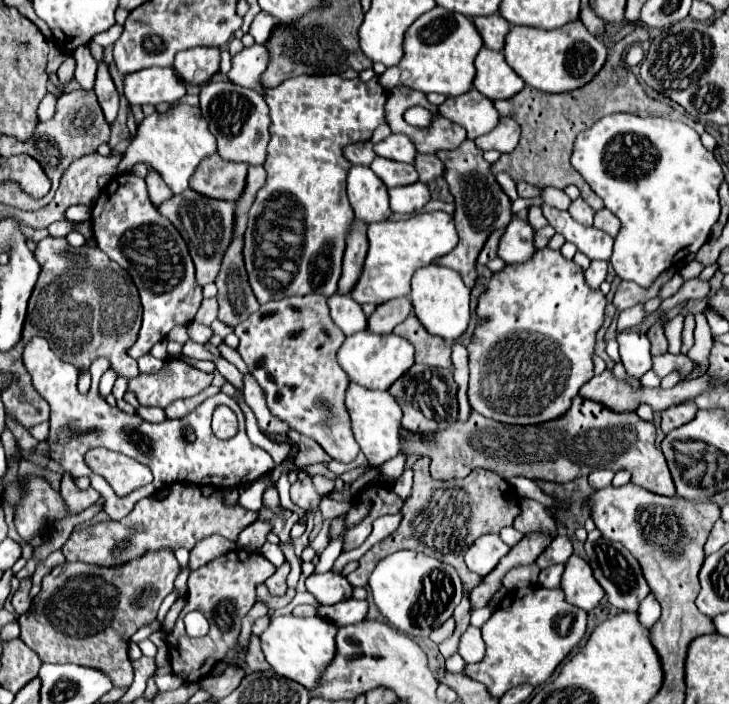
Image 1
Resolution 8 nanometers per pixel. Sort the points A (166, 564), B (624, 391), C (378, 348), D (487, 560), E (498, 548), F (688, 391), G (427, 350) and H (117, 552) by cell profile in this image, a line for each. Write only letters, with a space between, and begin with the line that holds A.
A
B F
C
D E
G
H

